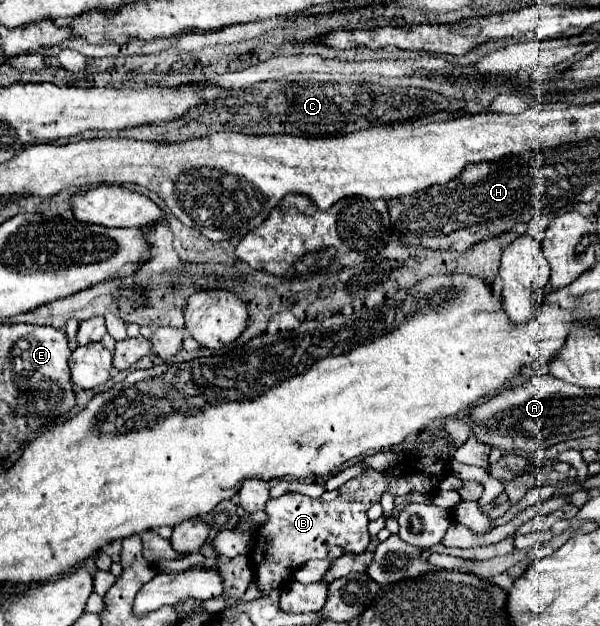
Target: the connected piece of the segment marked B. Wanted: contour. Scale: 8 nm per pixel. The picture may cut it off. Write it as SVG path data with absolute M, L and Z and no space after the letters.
M443 454L411 458L405 464L375 472L371 468L363 470L357 478L347 480L336 490L326 491L319 498L309 498L297 492L287 492L279 498L267 502L265 512L269 514L267 524L263 524L255 534L255 546L251 558L255 562L255 574L263 596L273 588L279 588L287 578L313 558L327 558L331 546L341 546L345 552L363 552L369 546L367 534L367 510L371 504L379 502L385 492L391 496L405 496L409 492L433 494L439 488L439 482L449 472L449 458Z

